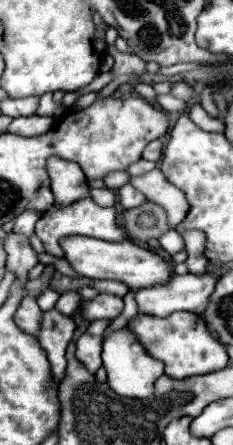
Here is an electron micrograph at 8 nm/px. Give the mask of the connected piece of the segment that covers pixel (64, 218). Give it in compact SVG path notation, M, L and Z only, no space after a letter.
M84 198L80 202L74 202L72 206L64 208L50 208L42 214L42 218L36 222L36 236L42 240L44 250L52 256L64 258L64 250L60 246L60 240L66 236L94 236L100 240L116 240L122 242L126 240L126 230L118 226L116 222L116 210L114 208L100 208L92 198Z

